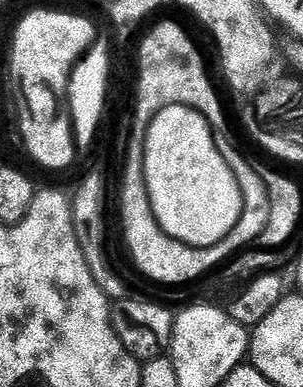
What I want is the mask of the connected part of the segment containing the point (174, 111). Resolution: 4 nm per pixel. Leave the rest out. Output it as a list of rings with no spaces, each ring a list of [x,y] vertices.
[[[167,106],[153,119],[145,139],[145,181],[149,201],[159,226],[171,238],[192,248],[210,248],[231,234],[243,210],[243,194],[233,173],[233,166],[225,161],[219,140],[213,137],[209,121],[187,106]]]

